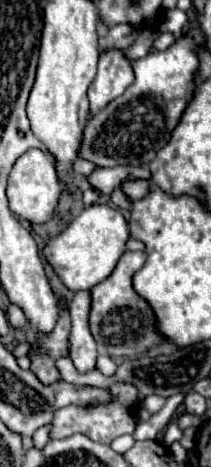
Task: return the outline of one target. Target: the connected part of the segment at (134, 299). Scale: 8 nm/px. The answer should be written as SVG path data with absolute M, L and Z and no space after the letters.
M126 251L120 257L112 275L106 277L102 283L98 283L92 289L90 329L92 329L96 343L100 343L108 351L108 355L112 355L112 357L134 357L134 355L140 355L140 353L152 349L152 347L166 343L166 339L158 331L154 311L132 287L132 277L144 265L144 261L146 261L146 253Z

